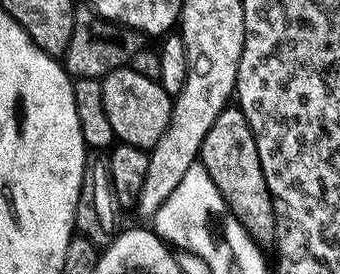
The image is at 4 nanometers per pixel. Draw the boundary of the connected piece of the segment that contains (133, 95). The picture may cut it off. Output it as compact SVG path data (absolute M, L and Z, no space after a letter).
M131 67L111 70L100 79L103 90L103 110L107 110L107 118L111 121L111 130L120 143L150 149L163 138L163 130L167 130L167 122L171 118L173 97L163 90L160 82L151 78L143 78L143 74L135 74Z

